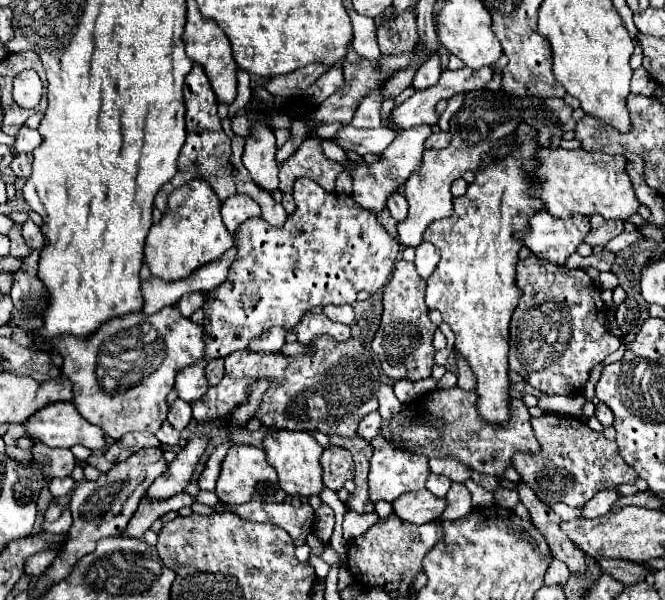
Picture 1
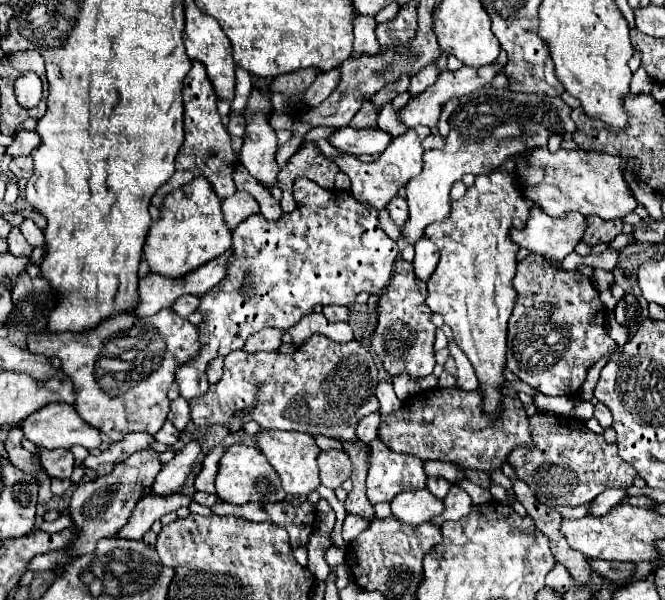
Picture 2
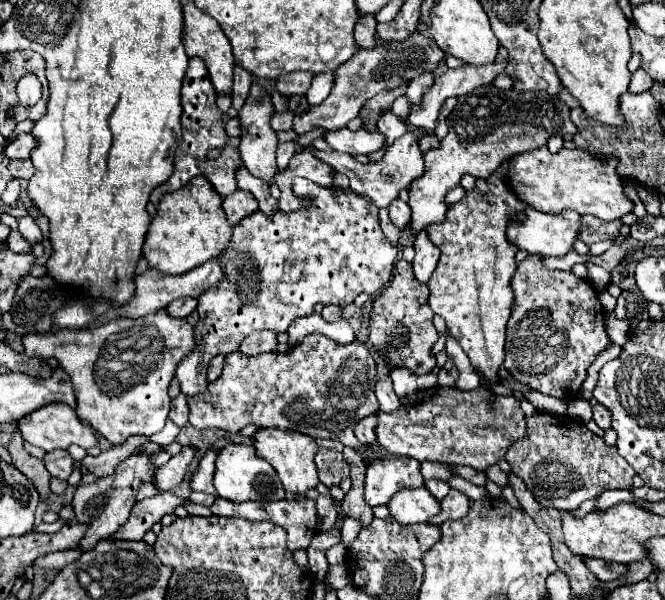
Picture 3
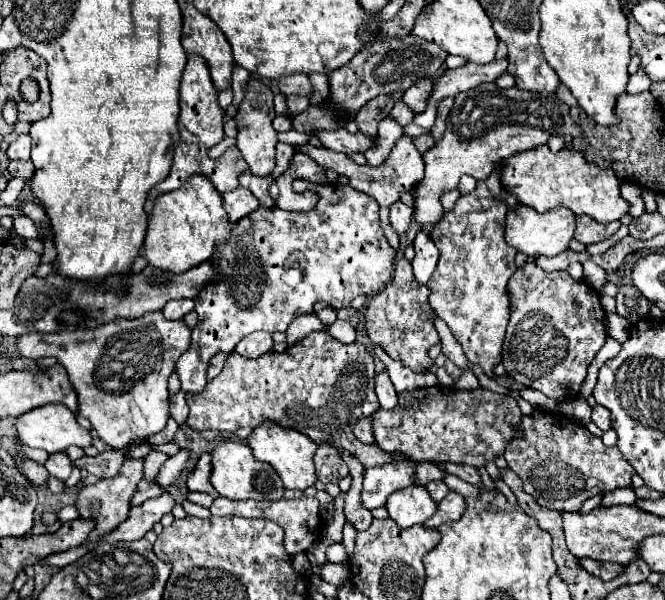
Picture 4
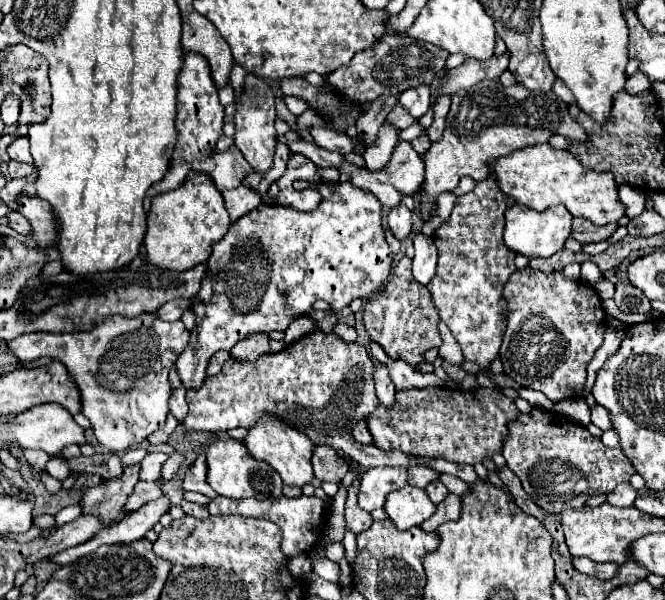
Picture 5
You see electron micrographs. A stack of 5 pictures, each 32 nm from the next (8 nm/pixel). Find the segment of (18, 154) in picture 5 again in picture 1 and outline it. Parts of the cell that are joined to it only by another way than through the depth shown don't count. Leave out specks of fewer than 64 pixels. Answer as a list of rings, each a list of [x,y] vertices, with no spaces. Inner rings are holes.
[[[26,126],[20,128],[20,132],[16,134],[16,142],[12,144],[12,154],[26,154],[32,152],[34,148],[38,148],[42,142],[42,136],[38,134],[38,130],[30,130]]]

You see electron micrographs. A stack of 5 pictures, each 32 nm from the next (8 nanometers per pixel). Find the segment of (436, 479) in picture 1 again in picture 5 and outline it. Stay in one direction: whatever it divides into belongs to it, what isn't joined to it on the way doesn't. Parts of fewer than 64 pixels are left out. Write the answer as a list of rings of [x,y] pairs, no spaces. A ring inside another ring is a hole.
[[[436,480],[436,482],[430,482],[430,484],[426,486],[426,494],[428,494],[428,498],[430,498],[434,504],[440,504],[440,502],[446,498],[448,488],[446,488],[440,480]]]

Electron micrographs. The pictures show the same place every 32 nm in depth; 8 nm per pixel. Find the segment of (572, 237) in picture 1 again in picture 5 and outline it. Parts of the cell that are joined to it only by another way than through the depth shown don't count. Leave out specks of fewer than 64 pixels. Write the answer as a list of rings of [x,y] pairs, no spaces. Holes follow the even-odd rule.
[[[556,204],[550,206],[550,210],[528,210],[526,206],[510,206],[504,214],[506,218],[506,226],[504,226],[504,244],[516,252],[516,254],[524,254],[526,258],[548,258],[552,254],[556,254],[558,250],[564,248],[566,238],[572,234],[572,214]]]

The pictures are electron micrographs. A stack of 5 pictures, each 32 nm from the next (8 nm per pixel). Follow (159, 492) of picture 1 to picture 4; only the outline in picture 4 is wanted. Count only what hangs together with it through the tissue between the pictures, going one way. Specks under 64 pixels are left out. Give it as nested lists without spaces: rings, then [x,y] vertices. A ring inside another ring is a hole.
[[[178,452],[178,454],[170,456],[170,458],[162,464],[156,482],[158,482],[162,488],[168,486],[168,484],[174,484],[174,482],[180,478],[182,468],[186,466],[186,460],[188,460],[188,452]]]

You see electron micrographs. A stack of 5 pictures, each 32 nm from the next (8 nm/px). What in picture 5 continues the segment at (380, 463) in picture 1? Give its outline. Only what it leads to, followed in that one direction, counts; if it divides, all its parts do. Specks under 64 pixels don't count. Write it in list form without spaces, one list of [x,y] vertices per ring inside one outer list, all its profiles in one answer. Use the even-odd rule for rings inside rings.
[[[398,466],[398,468],[370,468],[362,480],[360,480],[360,488],[358,488],[358,506],[366,512],[372,512],[376,508],[384,506],[386,496],[392,490],[404,488],[406,482],[406,474],[408,468]]]

